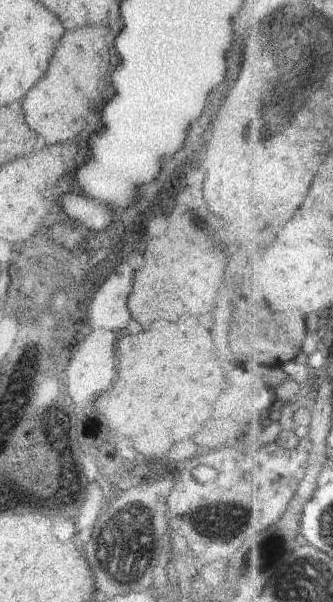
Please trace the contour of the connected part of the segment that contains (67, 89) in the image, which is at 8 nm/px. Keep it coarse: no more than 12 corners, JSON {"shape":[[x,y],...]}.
{"shape":[[106,24],[65,30],[21,101],[47,145],[97,131],[111,99]]}

